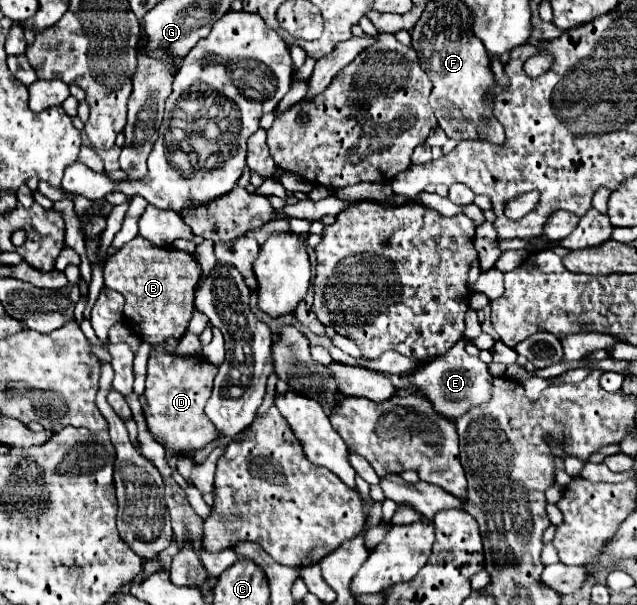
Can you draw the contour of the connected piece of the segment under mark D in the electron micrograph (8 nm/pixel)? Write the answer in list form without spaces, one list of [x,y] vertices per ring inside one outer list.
[[[150,353],[148,375],[146,375],[146,407],[144,417],[150,433],[158,443],[172,447],[184,455],[190,449],[202,449],[216,439],[216,427],[204,415],[204,405],[212,393],[216,367],[204,357],[174,357],[168,353]]]

